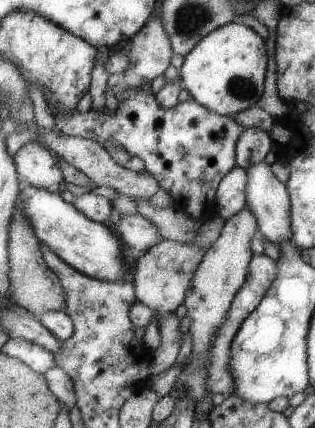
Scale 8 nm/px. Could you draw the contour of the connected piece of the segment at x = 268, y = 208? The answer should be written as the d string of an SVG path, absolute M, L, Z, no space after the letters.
M261 162L248 170L248 205L258 217L260 236L275 245L283 246L292 241L292 197L286 183L281 183L270 166Z

